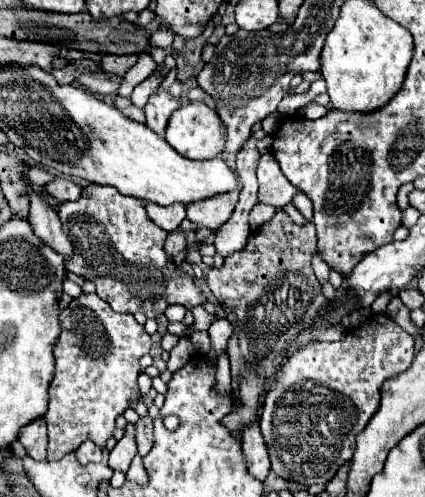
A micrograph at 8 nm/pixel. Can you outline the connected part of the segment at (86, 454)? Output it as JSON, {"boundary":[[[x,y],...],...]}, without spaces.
{"boundary":[[[84,441],[78,449],[76,449],[76,457],[80,463],[100,463],[102,459],[102,451],[100,447],[96,447],[92,441]]]}

